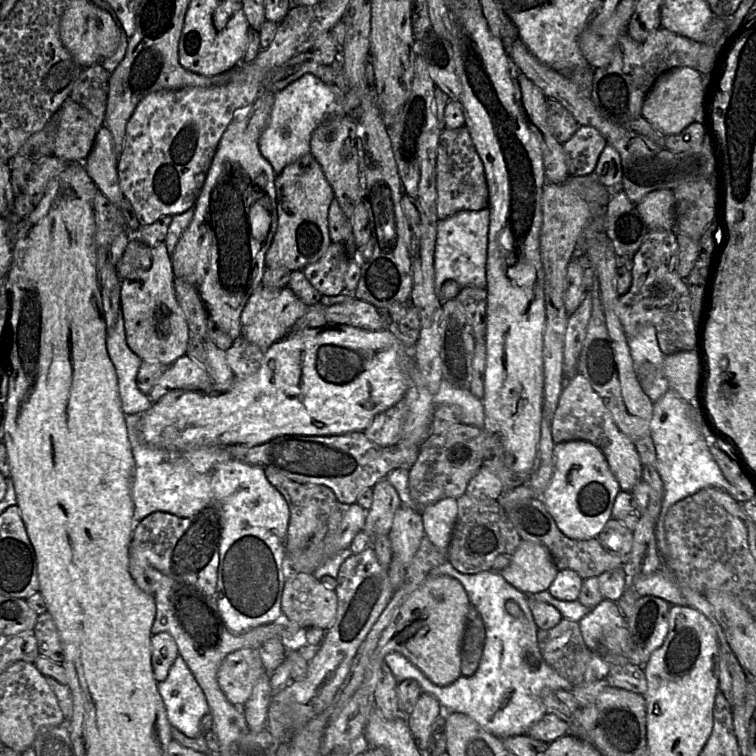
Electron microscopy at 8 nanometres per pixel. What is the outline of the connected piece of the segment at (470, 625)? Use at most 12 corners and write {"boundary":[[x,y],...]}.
{"boundary":[[500,571],[458,580],[470,601],[461,675],[438,686],[400,653],[384,662],[445,712],[500,739],[574,685],[544,660],[527,596]]}

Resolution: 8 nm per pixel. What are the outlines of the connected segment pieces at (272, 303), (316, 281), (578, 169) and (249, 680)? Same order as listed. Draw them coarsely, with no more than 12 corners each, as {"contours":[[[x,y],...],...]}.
{"contours":[[[257,287],[241,336],[266,351],[310,310],[289,287]],[[332,242],[302,272],[322,295],[345,292],[349,262],[344,244]],[[591,126],[563,143],[569,174],[593,173],[606,145]],[[257,650],[225,657],[217,681],[243,711],[265,673]]]}

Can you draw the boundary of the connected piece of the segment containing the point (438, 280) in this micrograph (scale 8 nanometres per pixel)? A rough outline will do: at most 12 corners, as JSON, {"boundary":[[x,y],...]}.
{"boundary":[[488,207],[439,220],[435,293],[486,288]]}

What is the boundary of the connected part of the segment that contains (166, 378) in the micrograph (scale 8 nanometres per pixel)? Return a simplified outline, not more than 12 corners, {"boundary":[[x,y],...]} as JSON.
{"boundary":[[184,355],[148,396],[154,404],[179,389],[210,392],[203,367]]}

